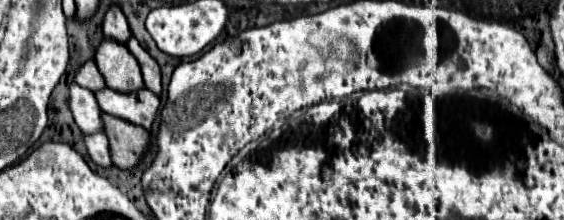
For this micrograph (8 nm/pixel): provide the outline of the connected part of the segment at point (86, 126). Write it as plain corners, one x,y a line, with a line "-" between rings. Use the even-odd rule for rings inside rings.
77,83
69,85
69,109
73,113
77,127
83,133
95,133
103,129
101,109
95,101
95,95
87,89
81,89
81,85

